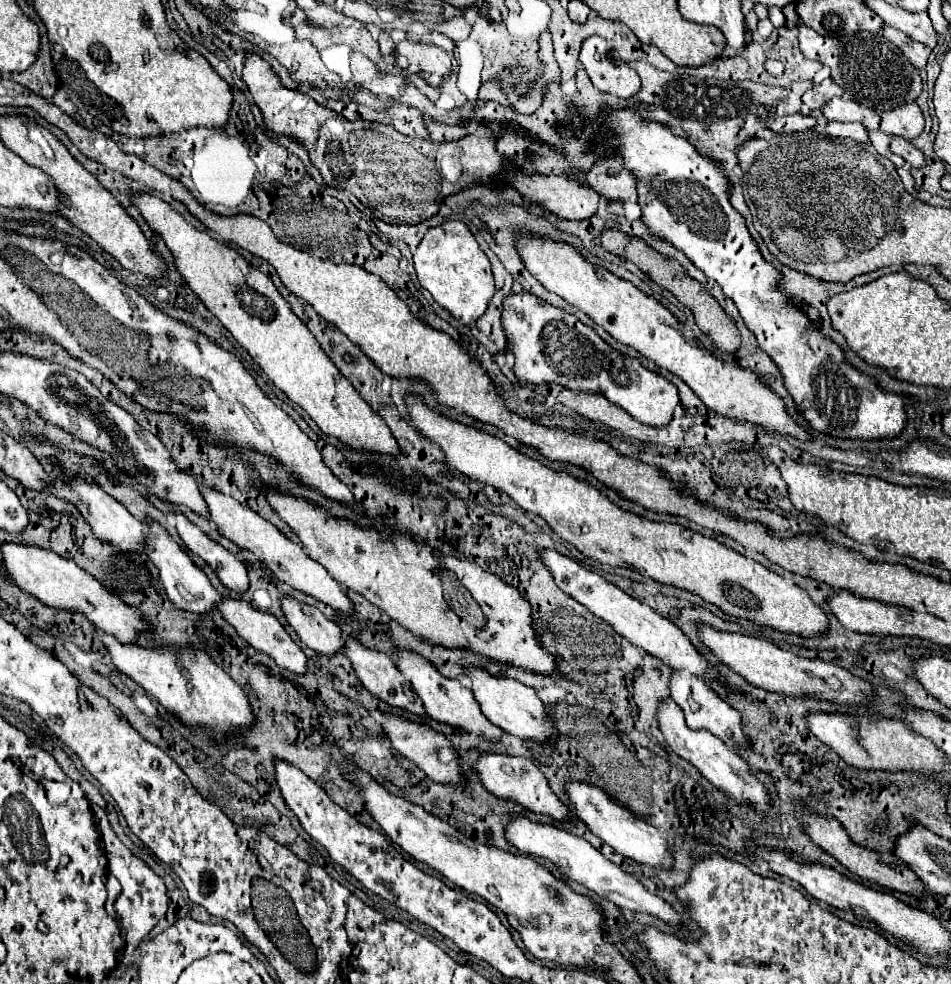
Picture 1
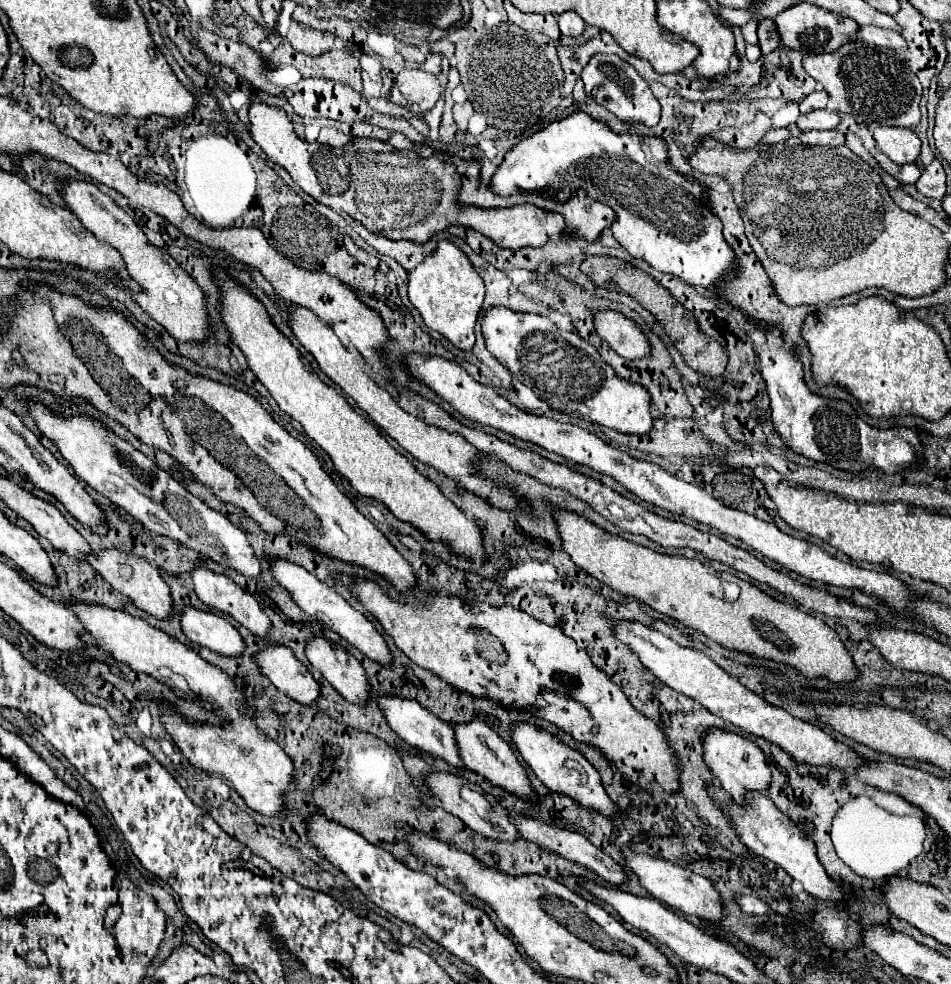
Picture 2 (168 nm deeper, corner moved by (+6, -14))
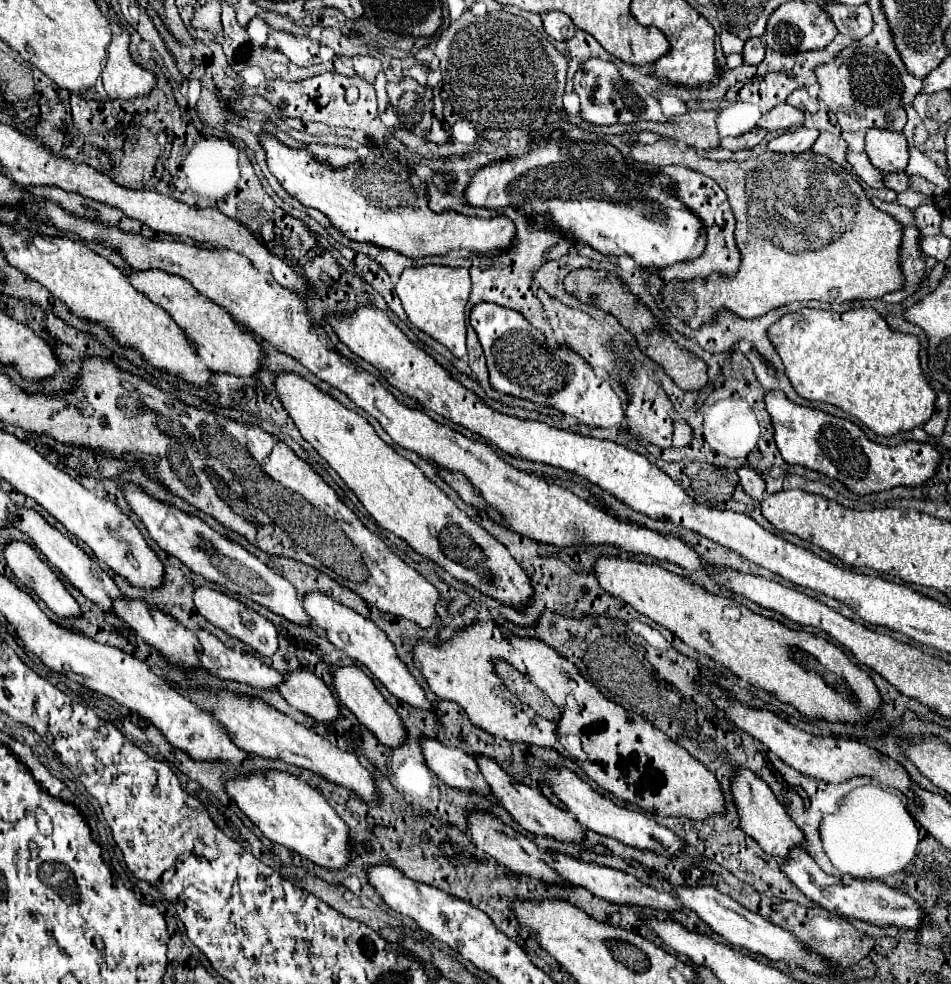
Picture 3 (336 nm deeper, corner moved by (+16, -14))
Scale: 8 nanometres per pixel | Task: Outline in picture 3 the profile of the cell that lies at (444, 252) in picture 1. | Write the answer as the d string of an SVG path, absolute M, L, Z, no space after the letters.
M422 266L422 268L406 268L400 274L396 284L396 292L402 300L402 306L408 314L408 320L444 344L456 358L466 356L466 320L464 306L470 294L470 274L466 268L448 268L448 266Z

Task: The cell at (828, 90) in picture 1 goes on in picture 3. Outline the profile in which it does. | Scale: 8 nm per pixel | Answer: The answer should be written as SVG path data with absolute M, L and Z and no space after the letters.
M794 90L794 92L788 96L786 102L788 102L790 106L794 106L794 108L800 108L800 110L806 112L806 114L818 112L818 98L812 98L806 90Z

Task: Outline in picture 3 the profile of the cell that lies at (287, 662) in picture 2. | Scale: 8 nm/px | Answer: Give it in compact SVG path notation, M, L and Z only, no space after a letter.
M296 670L286 674L284 688L280 688L282 698L296 710L308 714L320 724L332 724L340 716L340 704L322 682L322 678L312 672Z

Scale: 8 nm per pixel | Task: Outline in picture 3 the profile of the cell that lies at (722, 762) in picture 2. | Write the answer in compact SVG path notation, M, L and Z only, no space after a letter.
M738 770L736 776L732 778L732 792L734 792L738 816L740 816L740 826L748 836L752 836L760 844L760 848L766 854L776 858L788 858L792 848L806 844L804 832L792 822L784 806L776 800L776 796L772 794L772 790L762 778L752 774L750 770Z

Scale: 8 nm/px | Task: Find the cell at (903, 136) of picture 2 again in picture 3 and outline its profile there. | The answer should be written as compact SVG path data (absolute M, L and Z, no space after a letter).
M872 128L866 132L866 154L880 172L904 172L908 164L908 142L902 132Z

